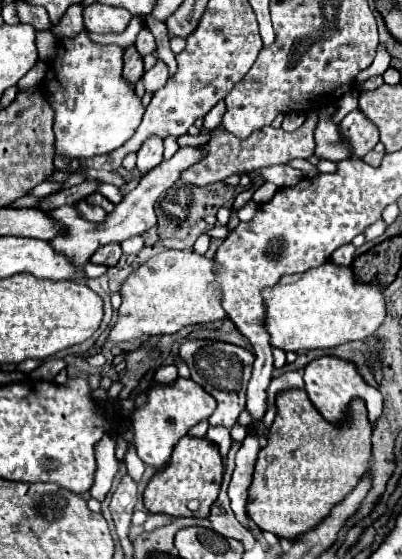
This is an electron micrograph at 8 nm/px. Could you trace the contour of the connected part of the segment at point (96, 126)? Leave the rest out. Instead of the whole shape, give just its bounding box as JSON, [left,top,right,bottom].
[47,31,145,159]

